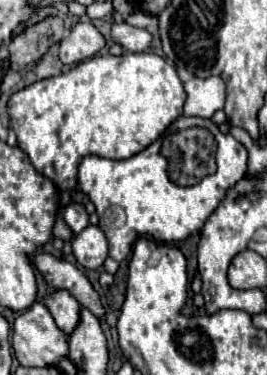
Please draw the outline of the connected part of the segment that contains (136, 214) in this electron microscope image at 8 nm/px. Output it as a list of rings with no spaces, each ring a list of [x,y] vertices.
[[[179,116],[164,136],[191,126],[209,128],[215,134],[219,150],[217,172],[205,176],[199,184],[189,188],[181,188],[167,178],[167,160],[160,154],[162,141],[153,142],[151,146],[127,160],[109,160],[101,156],[83,158],[79,166],[79,190],[85,192],[95,204],[99,214],[99,226],[101,230],[105,230],[105,236],[109,240],[109,256],[117,262],[125,260],[131,254],[137,238],[145,236],[159,242],[179,242],[185,240],[189,234],[201,230],[209,214],[219,206],[219,198],[223,200],[227,190],[247,174],[247,148],[233,136],[223,134],[219,126],[209,118]]]

